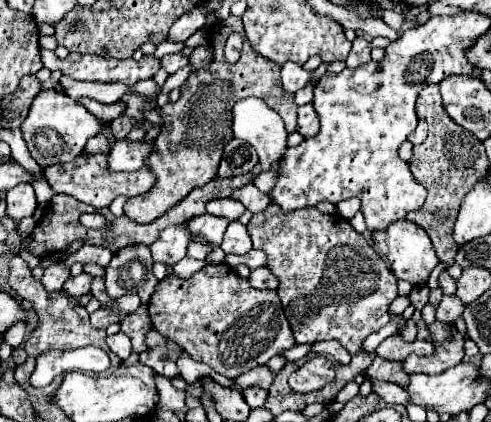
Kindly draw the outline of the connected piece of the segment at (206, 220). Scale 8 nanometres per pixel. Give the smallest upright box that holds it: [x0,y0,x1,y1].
[185,214,229,248]

